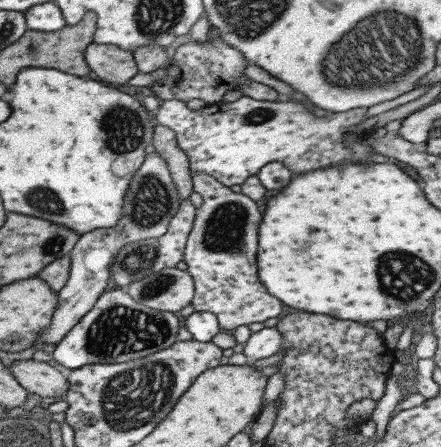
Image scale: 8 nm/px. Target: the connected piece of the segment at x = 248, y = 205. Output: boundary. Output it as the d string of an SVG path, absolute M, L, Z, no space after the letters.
M190 172L190 177L193 192L203 199L195 212L182 259L194 286L190 304L197 312L213 314L221 330L227 331L277 318L281 304L265 292L255 266L257 224L261 220L257 204L242 193L235 194L221 186L212 176Z

